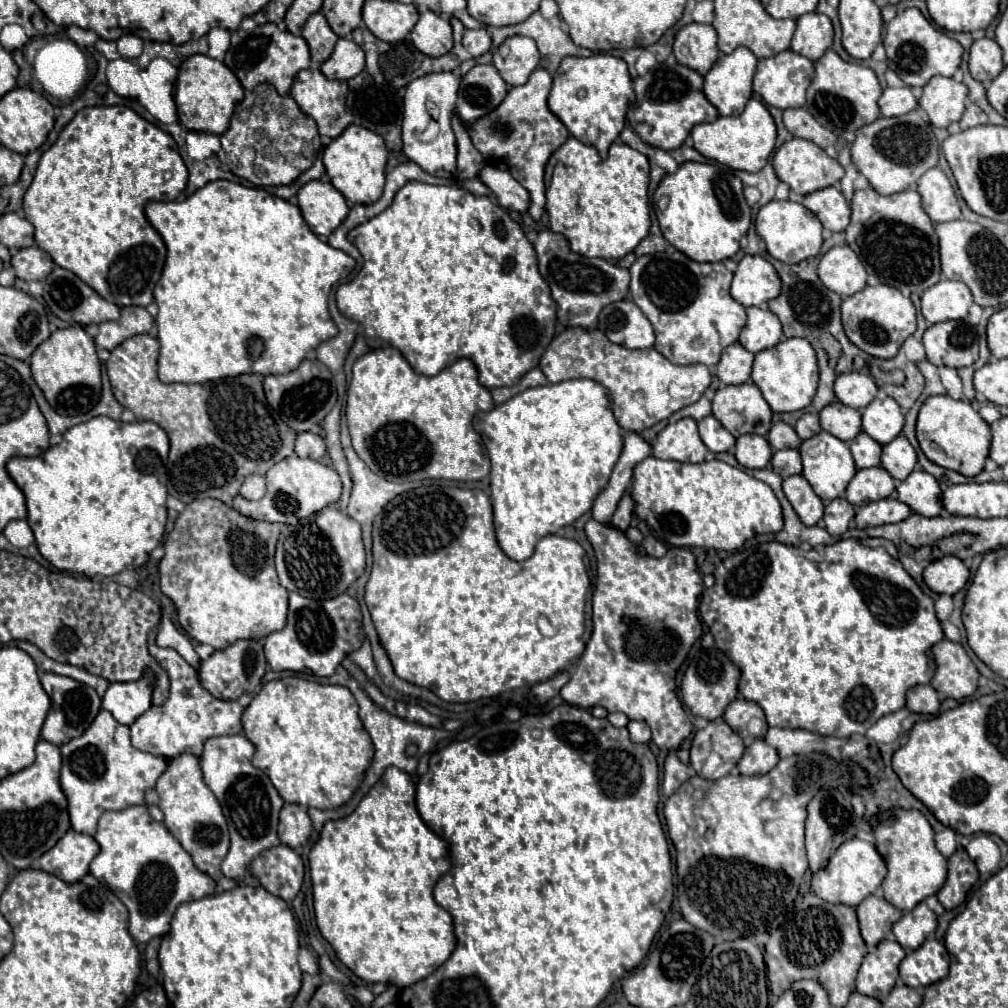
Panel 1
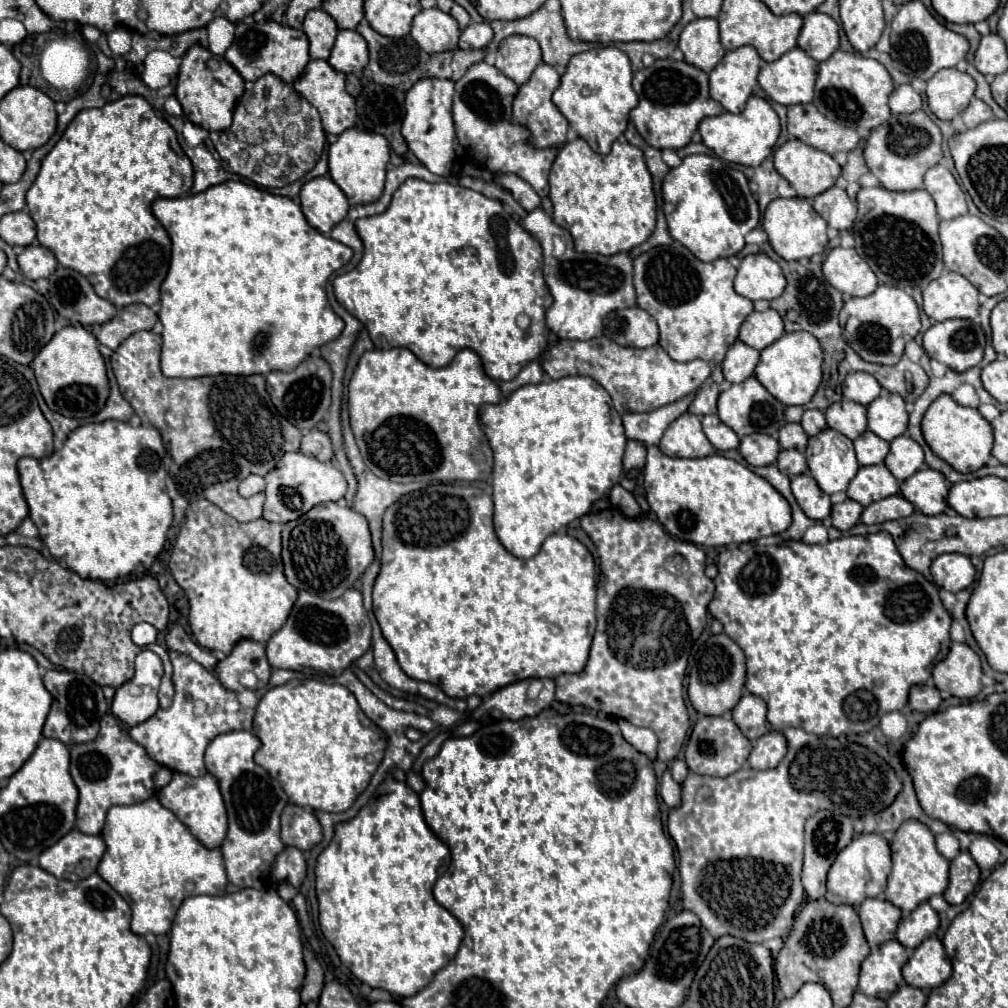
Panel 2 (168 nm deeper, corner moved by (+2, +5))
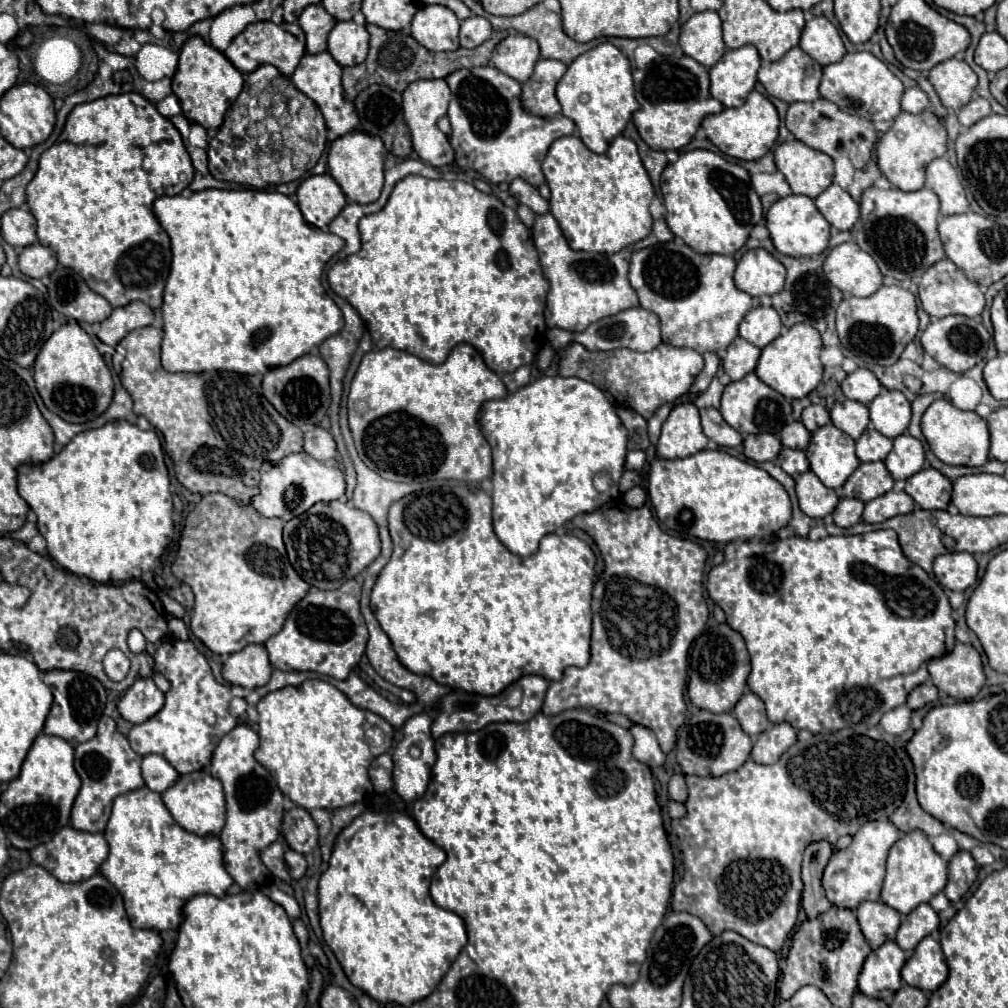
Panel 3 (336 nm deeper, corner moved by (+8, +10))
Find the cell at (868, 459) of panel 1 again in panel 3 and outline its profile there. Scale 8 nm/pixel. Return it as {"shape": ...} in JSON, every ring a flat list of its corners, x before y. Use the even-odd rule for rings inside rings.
{"shape":[[869,426,867,432,863,432,863,436,855,442,855,446,857,446,857,458,861,462,875,462,887,458,887,454,893,448,893,440]]}

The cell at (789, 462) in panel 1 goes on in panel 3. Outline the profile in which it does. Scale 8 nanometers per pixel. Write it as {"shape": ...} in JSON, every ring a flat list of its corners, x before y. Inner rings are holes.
{"shape":[[783,448,779,454,779,466,789,474,789,476,799,476,803,472,809,470,809,460,805,456,803,450,791,450,791,448]]}

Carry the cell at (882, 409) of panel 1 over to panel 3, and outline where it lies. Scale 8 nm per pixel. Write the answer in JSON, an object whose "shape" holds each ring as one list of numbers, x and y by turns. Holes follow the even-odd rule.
{"shape":[[883,390,871,404,871,426,887,438,903,434,911,422,911,404,897,390]]}

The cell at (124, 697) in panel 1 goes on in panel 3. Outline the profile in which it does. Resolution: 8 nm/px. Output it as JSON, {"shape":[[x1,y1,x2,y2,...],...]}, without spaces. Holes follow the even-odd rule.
{"shape":[[151,678,135,680,135,684,119,700,117,708,121,716,131,724,141,724,153,718,165,704,165,694,155,686]]}

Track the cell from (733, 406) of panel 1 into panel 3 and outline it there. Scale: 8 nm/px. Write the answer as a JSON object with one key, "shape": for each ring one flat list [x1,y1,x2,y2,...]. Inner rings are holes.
{"shape":[[747,374,743,380,731,382,721,398,721,414,729,426,733,426,741,434,761,434,769,432,779,436,781,428,789,422,793,422,791,416,791,400,779,394,777,390,769,388,765,382,761,382,755,374]]}

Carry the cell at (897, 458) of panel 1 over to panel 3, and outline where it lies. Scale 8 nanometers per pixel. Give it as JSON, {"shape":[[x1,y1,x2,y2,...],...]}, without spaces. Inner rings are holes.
{"shape":[[909,434,897,436,893,450,885,460,885,466,891,472,891,476,895,480,907,480,909,476,917,474,923,468,923,464,925,464,923,444]]}

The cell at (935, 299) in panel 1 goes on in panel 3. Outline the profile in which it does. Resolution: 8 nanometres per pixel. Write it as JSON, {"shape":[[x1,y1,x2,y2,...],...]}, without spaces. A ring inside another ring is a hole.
{"shape":[[939,260,931,268,925,270,925,274,919,282,919,298,921,298,923,310,931,318,945,318,951,314,963,314,963,316,973,318,973,316,979,316,985,308,985,296,983,296,979,284,969,280,965,276,965,272,961,272,951,260]]}

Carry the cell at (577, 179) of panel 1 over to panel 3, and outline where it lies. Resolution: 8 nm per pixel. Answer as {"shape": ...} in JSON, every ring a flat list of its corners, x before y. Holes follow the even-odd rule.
{"shape":[[563,136,555,140,543,160,543,174,547,178,547,184,551,188,551,214,557,218,567,242,573,250,585,250,585,252,601,252,601,254,615,254,623,250,625,246,631,246,639,240,643,240,653,226,653,218,649,214,649,204,655,196,653,184,647,176,647,170,643,168,643,162,639,158,637,146,631,138,617,136,609,150,605,154,591,152,579,136]]}

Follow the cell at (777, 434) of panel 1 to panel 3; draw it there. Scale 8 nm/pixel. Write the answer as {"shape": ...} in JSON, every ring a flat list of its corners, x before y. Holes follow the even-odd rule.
{"shape":[[791,422,781,432,781,442,785,448,807,450,809,440,811,440,811,432,801,422]]}

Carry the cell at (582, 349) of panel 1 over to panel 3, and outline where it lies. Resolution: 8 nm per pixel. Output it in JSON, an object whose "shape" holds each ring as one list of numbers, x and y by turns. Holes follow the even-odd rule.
{"shape":[[573,342,573,346,561,352,559,362,561,376,575,376,595,384,615,406,629,406,645,420,649,420,659,406,675,402,677,398,687,394,701,370,703,356,699,352,689,348,675,348,671,344,659,344,651,352,637,352,627,348,611,352,587,352,581,344]]}

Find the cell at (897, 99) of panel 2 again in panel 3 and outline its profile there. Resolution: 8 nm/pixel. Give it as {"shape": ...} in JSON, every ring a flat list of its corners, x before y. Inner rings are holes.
{"shape":[[919,86,905,90,903,100,901,100,901,108,905,112,909,112,909,114,921,114,923,110,927,110,927,106,929,106,929,98,927,98,927,94]]}

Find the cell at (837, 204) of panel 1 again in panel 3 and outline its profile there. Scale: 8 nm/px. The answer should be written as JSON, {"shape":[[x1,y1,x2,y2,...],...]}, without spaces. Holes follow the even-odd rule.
{"shape":[[831,184,815,198,819,212,837,230,851,230,859,220,859,204,839,184]]}

